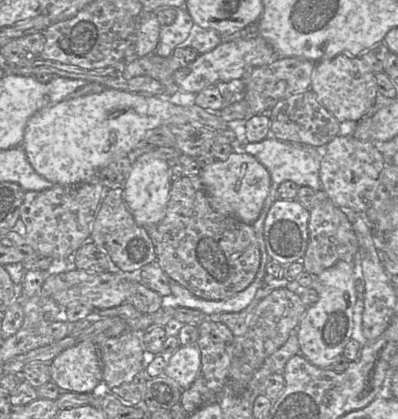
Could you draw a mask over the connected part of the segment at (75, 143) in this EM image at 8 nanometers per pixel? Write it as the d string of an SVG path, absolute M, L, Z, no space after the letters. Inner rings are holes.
M104 88L99 93L67 98L37 111L26 124L22 147L39 175L53 185L72 185L98 175L111 161L129 154L154 128L186 121L197 121L218 131L231 128L235 136L244 134L245 121L227 124L217 111L197 104L183 106L171 102L166 96Z

